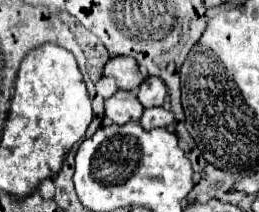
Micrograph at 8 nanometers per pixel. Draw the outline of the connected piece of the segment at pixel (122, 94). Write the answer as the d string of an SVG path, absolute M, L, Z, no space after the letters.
M118 90L106 100L106 118L114 124L138 122L144 106L138 100L136 90Z

